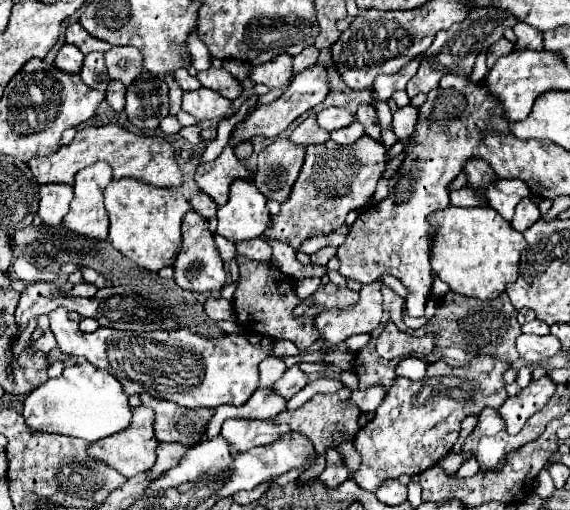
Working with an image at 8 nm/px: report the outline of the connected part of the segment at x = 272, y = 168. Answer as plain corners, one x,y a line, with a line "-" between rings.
277,138
269,142
259,152
259,164
255,172
257,188
279,204
289,198
289,192
297,180
305,156
305,148
289,142
287,138

